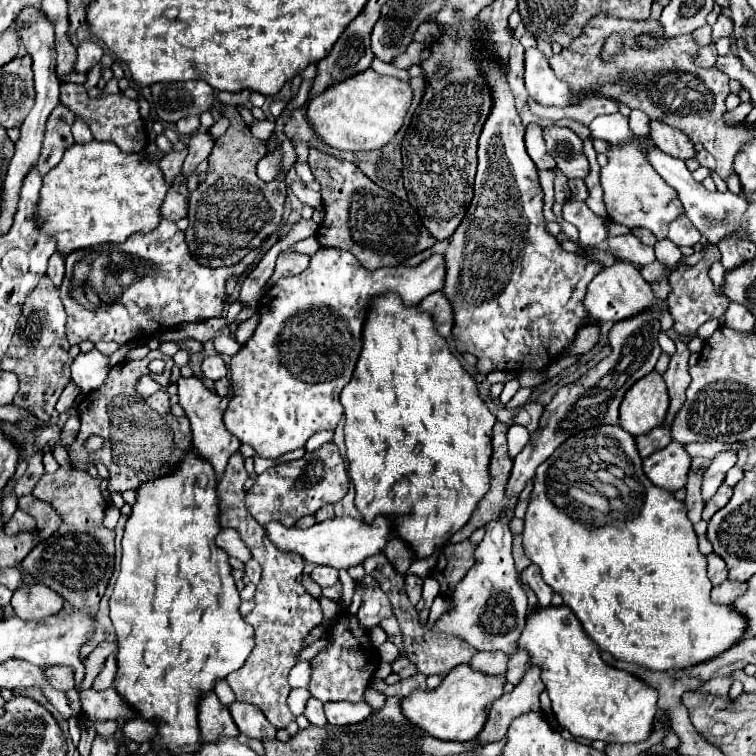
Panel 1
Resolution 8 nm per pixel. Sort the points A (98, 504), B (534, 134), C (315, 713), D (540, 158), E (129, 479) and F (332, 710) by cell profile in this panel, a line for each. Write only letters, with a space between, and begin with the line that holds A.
A
B D
C
E
F

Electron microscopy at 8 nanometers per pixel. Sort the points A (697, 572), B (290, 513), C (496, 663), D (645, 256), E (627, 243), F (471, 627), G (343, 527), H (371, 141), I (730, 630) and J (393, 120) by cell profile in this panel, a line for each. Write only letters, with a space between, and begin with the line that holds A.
A I
B
C
D E
F
G
H J

